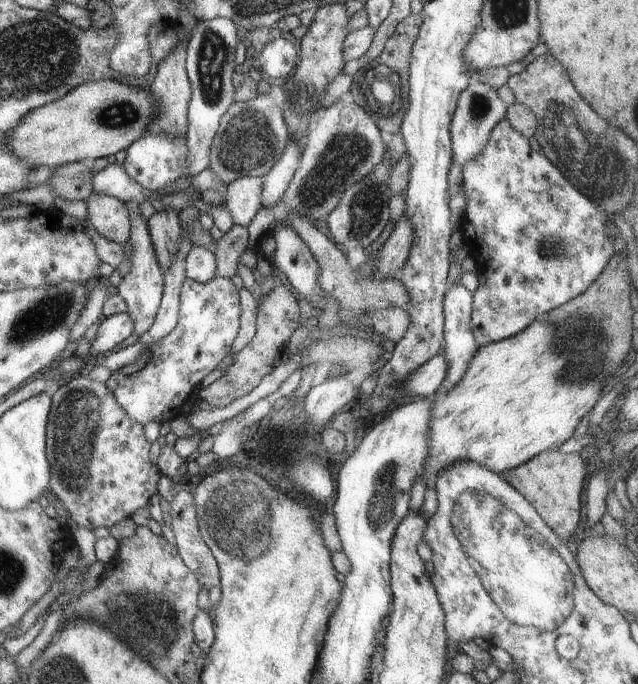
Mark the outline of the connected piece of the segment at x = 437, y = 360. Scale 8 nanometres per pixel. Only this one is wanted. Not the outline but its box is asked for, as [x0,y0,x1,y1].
[404,354,448,397]

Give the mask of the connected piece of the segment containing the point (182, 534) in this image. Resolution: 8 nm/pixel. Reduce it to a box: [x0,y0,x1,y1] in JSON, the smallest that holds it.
[172,491,220,591]

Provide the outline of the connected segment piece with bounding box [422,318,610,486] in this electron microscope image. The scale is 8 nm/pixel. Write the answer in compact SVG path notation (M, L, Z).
M538 318L518 334L478 347L476 356L468 362L468 368L460 382L446 394L434 397L428 428L428 458L422 472L426 476L426 484L435 486L436 476L444 468L450 468L460 460L478 462L502 475L502 472L528 462L544 450L560 448L574 434L580 420L600 400L603 388L610 378L592 378L580 382L562 380L562 372L568 364L566 358L570 358L570 354L558 354L550 346L554 344L554 330L554 324Z

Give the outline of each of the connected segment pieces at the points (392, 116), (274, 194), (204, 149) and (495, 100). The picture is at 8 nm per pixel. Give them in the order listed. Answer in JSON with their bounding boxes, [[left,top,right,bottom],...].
[[350,13,422,137],[261,138,303,208],[186,17,238,177],[450,79,507,166]]

